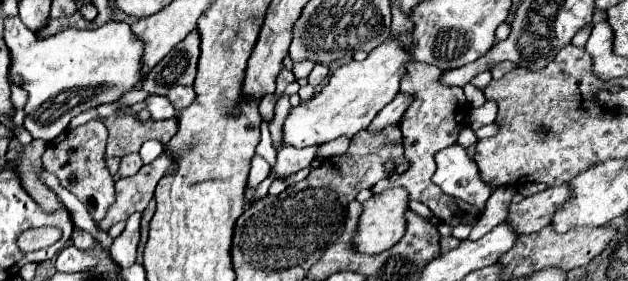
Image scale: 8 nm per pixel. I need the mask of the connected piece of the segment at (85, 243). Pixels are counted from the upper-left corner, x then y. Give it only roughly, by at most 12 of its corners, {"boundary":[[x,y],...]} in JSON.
{"boundary":[[72,231],[72,245],[84,251],[94,247],[98,241],[82,231]]}

